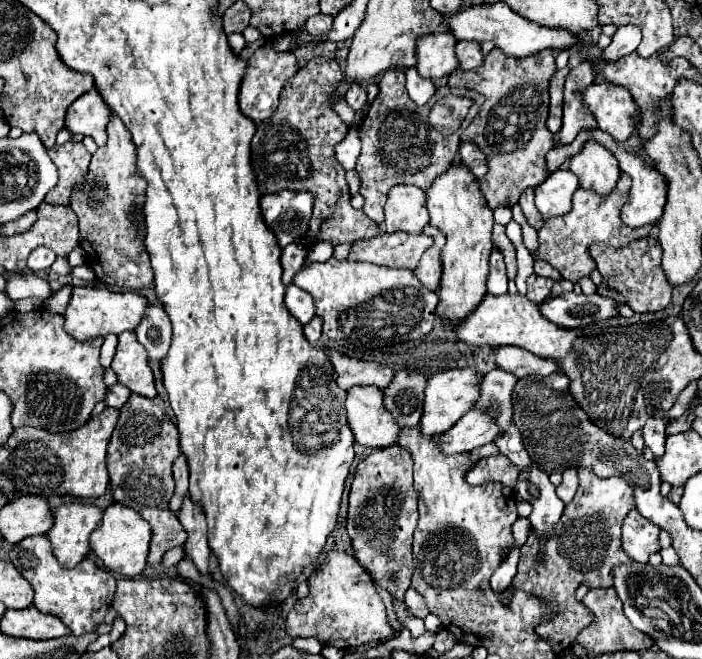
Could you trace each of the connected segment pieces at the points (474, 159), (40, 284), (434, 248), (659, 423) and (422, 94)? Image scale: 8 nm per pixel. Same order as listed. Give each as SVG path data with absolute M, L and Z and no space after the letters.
M463 143L459 147L459 157L461 157L461 163L479 179L487 173L487 165L485 165L485 157L481 153L481 149L473 143Z
M35 273L11 275L11 279L7 279L5 291L13 301L25 299L25 297L41 297L43 301L47 301L51 297L49 281L43 277L37 277Z
M427 225L423 229L425 235L433 237L433 245L423 253L419 265L415 267L415 277L429 289L435 291L439 289L439 277L441 277L441 261L439 261L439 253L443 247L443 233L439 233L439 229Z
M653 417L651 421L647 421L647 425L641 429L643 431L643 441L645 445L659 457L663 455L665 449L665 425L667 425L667 417Z
M415 67L405 69L405 77L407 77L407 91L409 91L409 97L411 97L417 105L423 105L423 101L427 101L427 99L435 93L433 81L421 79L421 77L417 75Z

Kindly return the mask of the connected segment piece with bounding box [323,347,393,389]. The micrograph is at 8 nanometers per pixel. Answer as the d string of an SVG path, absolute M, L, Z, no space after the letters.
M323 347L323 351L327 353L329 361L333 363L335 381L341 389L349 389L353 385L375 385L383 389L393 377L393 369L389 369L387 365L347 357L331 347Z

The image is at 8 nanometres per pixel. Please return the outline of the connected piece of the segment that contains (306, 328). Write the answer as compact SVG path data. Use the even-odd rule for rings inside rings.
M315 315L309 323L303 325L303 333L305 333L305 337L307 337L311 343L317 343L317 339L321 337L321 323L323 323L323 319Z

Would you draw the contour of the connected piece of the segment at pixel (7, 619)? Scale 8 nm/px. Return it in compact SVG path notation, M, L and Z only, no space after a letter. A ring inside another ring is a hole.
M35 607L27 609L7 609L1 619L1 633L23 639L53 639L63 637L69 629L47 613L41 613Z

